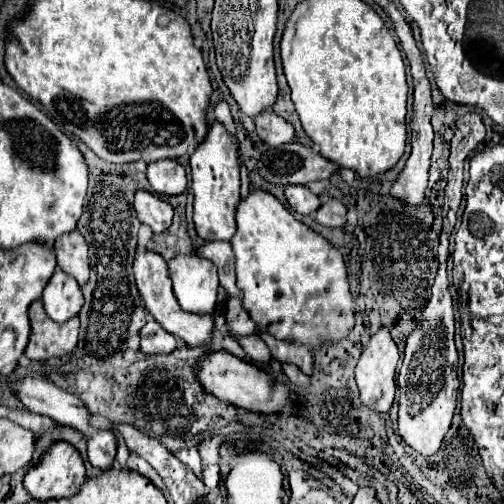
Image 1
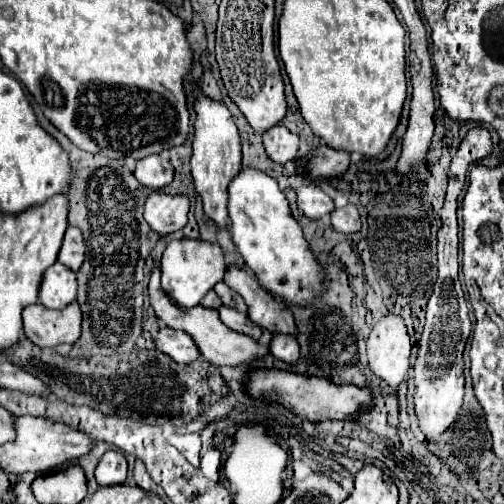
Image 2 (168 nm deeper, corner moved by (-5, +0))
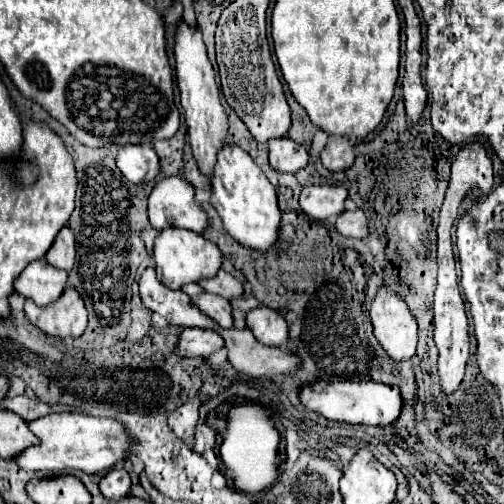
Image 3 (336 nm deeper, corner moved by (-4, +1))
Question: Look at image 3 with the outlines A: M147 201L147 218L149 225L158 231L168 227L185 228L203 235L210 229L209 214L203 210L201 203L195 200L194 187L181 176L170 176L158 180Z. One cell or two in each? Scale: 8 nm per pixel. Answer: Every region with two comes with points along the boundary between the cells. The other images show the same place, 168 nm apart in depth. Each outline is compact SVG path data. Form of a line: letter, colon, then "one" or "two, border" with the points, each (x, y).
A: one

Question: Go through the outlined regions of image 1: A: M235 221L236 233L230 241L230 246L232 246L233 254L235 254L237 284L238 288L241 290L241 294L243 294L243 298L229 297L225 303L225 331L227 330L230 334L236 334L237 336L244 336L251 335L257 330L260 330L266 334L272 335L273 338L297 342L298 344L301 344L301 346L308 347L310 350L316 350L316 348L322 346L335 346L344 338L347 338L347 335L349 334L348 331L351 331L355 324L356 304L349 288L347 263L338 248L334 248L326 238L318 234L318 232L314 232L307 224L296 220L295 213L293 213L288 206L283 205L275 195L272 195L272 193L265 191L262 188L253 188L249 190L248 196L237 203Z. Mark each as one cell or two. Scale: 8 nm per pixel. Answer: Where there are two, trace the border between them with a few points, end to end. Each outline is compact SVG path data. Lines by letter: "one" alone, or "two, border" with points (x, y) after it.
A: two, border (243, 298), (243, 307), (257, 329)

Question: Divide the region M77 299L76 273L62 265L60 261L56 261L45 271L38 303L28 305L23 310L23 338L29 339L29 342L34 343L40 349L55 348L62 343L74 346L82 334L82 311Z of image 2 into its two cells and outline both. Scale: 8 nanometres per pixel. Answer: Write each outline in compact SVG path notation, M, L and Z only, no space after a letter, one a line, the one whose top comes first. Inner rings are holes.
M56 261L45 271L41 282L38 302L47 309L64 309L78 299L78 281L76 273Z
M78 302L64 309L47 309L41 303L24 308L23 338L40 349L55 348L62 343L74 346L82 334L82 311Z

